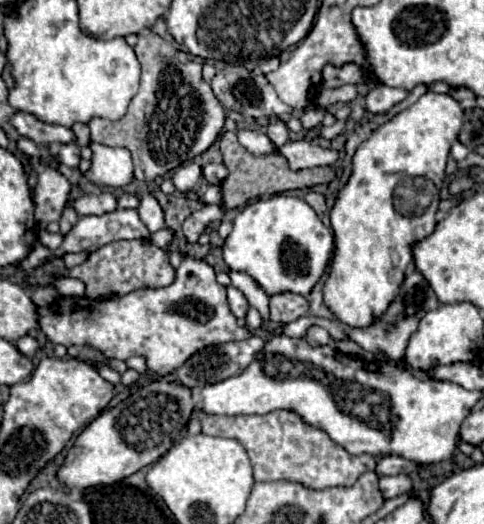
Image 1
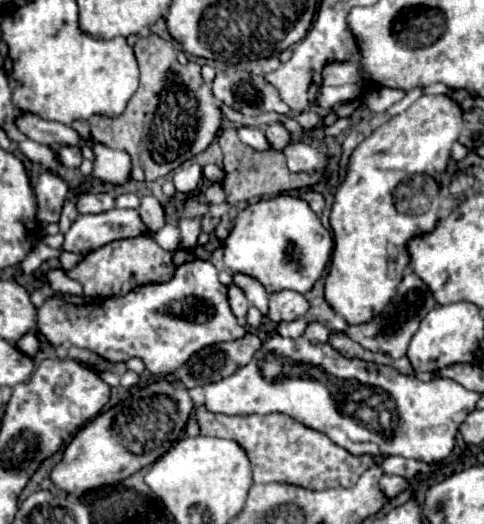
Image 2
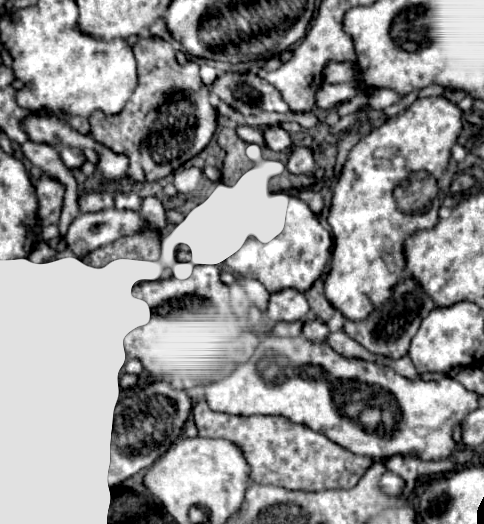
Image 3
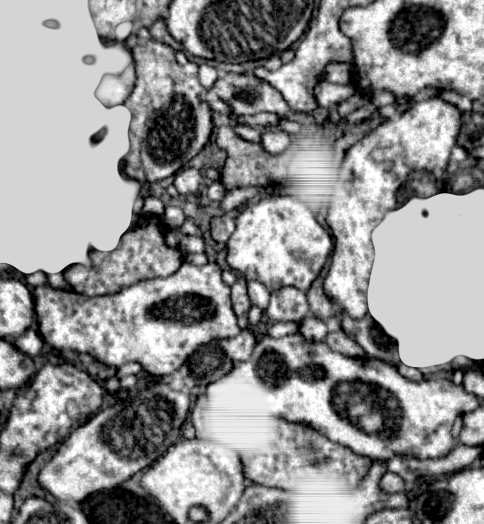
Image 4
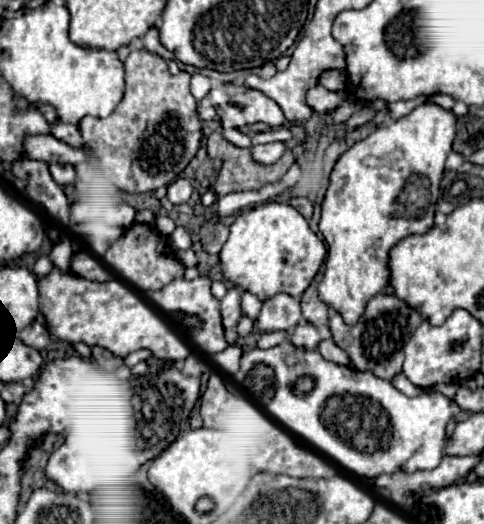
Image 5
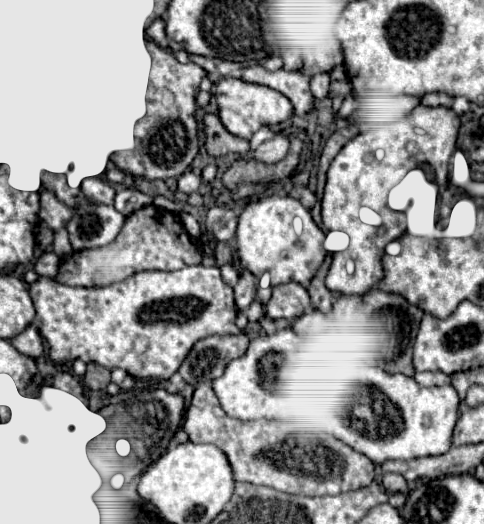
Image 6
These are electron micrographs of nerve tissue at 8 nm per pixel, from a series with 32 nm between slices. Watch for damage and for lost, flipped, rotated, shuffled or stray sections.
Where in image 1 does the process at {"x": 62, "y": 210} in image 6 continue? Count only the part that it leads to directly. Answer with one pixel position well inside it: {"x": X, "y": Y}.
{"x": 52, "y": 190}

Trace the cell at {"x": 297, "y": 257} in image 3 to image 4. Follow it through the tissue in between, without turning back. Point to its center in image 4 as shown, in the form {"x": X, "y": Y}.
{"x": 279, "y": 242}

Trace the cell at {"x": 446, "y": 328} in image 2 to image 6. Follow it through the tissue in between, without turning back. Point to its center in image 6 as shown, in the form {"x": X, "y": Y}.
{"x": 462, "y": 342}

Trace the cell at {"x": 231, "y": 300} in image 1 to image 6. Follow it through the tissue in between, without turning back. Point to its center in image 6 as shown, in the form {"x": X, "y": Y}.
{"x": 245, "y": 293}

